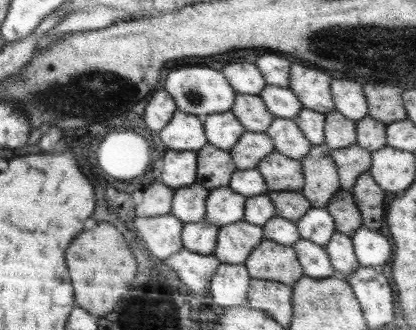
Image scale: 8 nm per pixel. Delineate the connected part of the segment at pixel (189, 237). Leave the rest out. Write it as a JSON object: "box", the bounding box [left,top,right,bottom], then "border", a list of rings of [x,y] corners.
{"box":[181,219,220,255],"border":[[[203,219],[199,222],[184,223],[181,240],[184,242],[185,249],[211,255],[219,242],[219,233],[220,227]]]}

